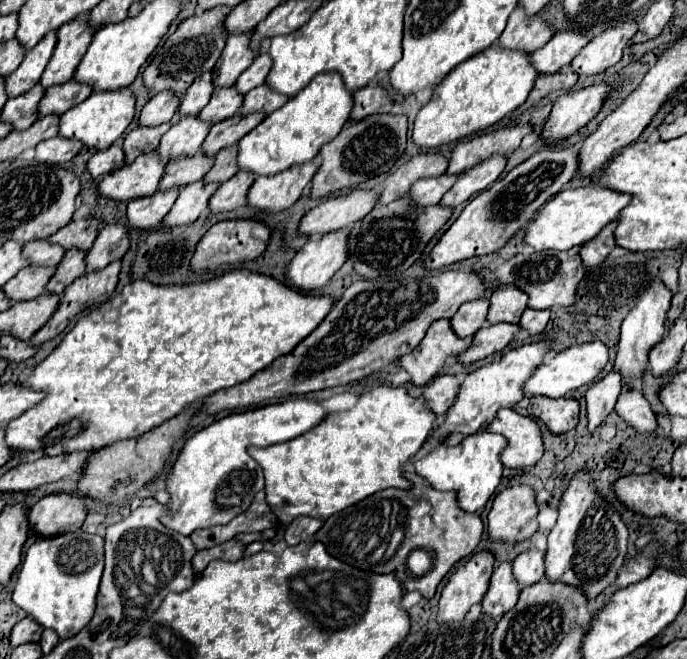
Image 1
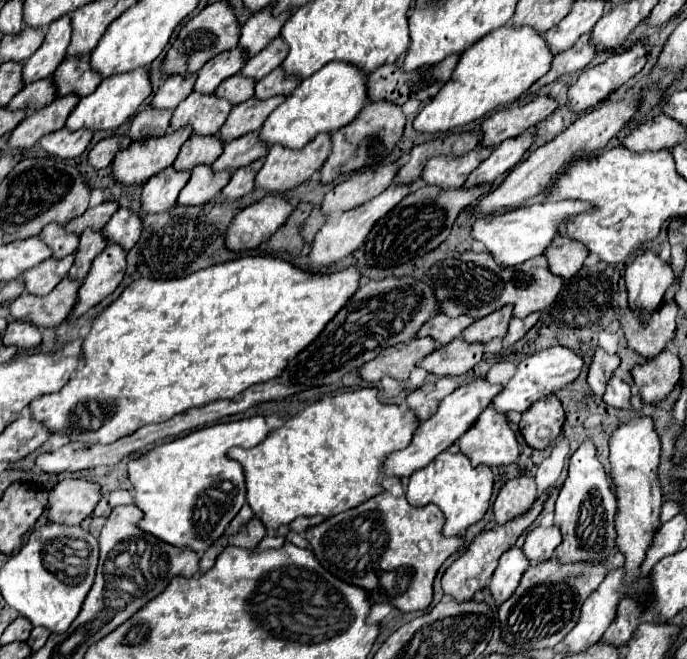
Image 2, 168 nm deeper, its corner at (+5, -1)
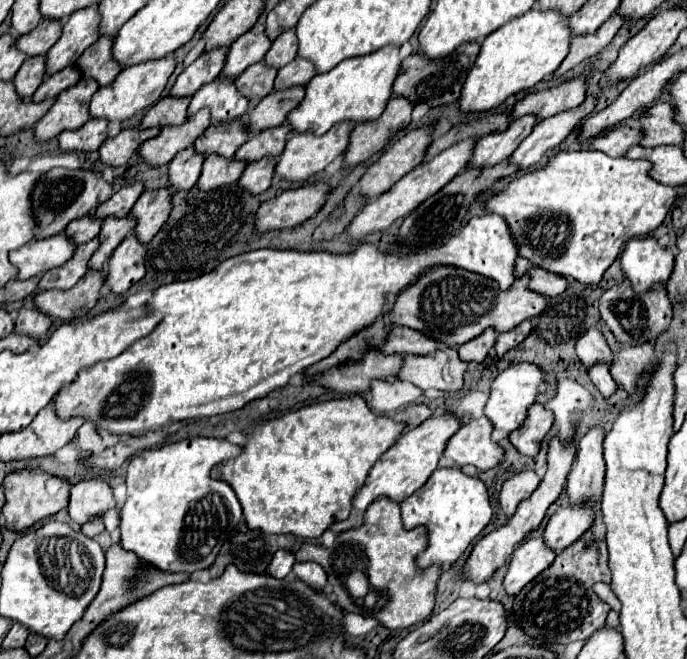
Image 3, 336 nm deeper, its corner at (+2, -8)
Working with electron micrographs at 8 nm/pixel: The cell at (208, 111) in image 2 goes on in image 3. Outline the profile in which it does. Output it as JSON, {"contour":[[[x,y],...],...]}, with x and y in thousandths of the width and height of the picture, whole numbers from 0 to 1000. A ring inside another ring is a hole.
{"contour":[[[316,115],[313,121],[295,127],[295,134],[281,143],[275,173],[284,173],[298,161],[307,167],[310,188],[336,185],[362,167],[362,149],[345,140],[339,118]]]}

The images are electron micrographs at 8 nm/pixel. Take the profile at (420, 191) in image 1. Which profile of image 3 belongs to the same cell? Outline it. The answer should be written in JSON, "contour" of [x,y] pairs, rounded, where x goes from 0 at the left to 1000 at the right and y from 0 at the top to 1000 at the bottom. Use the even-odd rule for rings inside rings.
{"contour":[[[767,173],[747,182],[738,197],[703,206],[689,228],[686,249],[694,255],[703,255],[741,240],[753,228],[753,222],[773,203],[779,188],[782,188],[782,176]]]}

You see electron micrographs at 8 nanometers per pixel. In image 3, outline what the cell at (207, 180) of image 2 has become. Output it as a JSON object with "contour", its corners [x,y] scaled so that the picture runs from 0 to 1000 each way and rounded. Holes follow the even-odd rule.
{"contour":[[[301,237],[295,249],[295,261],[290,270],[290,285],[295,291],[316,288],[328,279],[345,276],[351,261],[357,258],[360,246],[345,240],[325,240],[325,237]]]}

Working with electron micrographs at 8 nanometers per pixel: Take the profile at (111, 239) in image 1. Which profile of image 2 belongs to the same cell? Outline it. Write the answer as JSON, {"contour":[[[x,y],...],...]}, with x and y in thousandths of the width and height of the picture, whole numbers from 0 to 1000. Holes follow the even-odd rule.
{"contour":[[[172,317],[148,347],[148,357],[154,360],[157,369],[169,369],[180,381],[186,381],[201,366],[204,351],[207,351],[204,332],[186,317]]]}

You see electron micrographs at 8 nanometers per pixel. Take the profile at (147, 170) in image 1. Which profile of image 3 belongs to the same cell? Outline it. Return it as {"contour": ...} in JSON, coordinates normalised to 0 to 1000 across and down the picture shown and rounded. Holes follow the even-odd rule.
{"contour":[[[295,164],[293,170],[275,176],[263,191],[240,191],[229,209],[205,219],[202,234],[217,252],[240,252],[255,240],[258,231],[278,222],[304,188],[304,167]]]}

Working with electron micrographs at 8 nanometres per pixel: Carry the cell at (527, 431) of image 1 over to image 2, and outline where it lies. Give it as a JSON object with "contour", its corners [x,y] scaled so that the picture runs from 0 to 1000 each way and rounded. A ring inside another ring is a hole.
{"contour":[[[707,618],[696,639],[667,666],[670,684],[687,697],[687,706],[742,706],[757,693],[757,672],[751,657],[742,651],[737,630],[719,624],[719,618]]]}

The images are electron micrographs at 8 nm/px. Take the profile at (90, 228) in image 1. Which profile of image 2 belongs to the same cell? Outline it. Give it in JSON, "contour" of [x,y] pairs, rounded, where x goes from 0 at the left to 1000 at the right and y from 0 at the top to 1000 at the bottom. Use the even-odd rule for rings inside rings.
{"contour":[[[148,308],[137,317],[128,317],[122,326],[111,329],[108,335],[96,338],[93,347],[105,351],[111,357],[116,357],[122,347],[134,347],[134,351],[148,351],[148,344],[157,338],[157,332],[169,323],[172,311],[169,308]]]}

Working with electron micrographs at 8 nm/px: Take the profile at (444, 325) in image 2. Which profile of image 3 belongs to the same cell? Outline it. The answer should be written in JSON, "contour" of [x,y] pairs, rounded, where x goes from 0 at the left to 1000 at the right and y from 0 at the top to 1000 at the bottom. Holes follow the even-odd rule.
{"contour":[[[578,495],[578,498],[572,498],[572,504],[566,504],[555,531],[587,537],[587,540],[590,537],[624,537],[624,534],[636,531],[636,519],[616,507],[607,507],[604,501]]]}

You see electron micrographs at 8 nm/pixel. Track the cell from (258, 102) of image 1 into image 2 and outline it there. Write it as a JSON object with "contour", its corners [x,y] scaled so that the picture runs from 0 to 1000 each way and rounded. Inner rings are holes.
{"contour":[[[402,102],[393,114],[387,114],[384,120],[378,120],[373,126],[373,135],[370,135],[370,147],[384,153],[390,147],[399,147],[399,144],[413,144],[419,147],[431,132],[434,132],[437,123],[431,123],[428,117],[416,117],[410,102]]]}

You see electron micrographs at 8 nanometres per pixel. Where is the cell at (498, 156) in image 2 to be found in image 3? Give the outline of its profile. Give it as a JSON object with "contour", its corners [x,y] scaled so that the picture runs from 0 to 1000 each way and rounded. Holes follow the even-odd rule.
{"contour":[[[852,149],[852,155],[843,158],[840,164],[814,170],[808,176],[782,185],[776,200],[747,231],[744,237],[747,246],[755,249],[758,255],[782,249],[796,228],[814,222],[837,197],[837,191],[866,167],[866,158],[869,149]]]}

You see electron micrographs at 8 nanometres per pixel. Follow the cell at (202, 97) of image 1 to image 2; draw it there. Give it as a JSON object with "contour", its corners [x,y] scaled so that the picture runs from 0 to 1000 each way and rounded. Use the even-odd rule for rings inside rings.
{"contour":[[[338,74],[338,77],[329,77],[323,83],[314,83],[311,90],[306,90],[291,108],[288,108],[288,120],[285,120],[285,129],[282,129],[282,138],[291,138],[291,141],[311,141],[314,132],[344,114],[352,99],[358,96],[358,90],[352,86],[352,80],[346,74]]]}

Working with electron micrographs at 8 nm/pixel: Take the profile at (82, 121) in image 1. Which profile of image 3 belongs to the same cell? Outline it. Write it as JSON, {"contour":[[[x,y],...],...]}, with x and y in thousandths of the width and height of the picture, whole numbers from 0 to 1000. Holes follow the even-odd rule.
{"contour":[[[240,85],[234,91],[214,91],[205,97],[194,97],[179,103],[179,109],[159,127],[150,131],[138,140],[135,152],[132,152],[132,179],[153,179],[159,185],[179,185],[185,179],[191,179],[197,170],[208,170],[214,164],[220,164],[231,149],[234,140],[246,121],[246,115],[255,106],[255,88],[252,85]]]}

